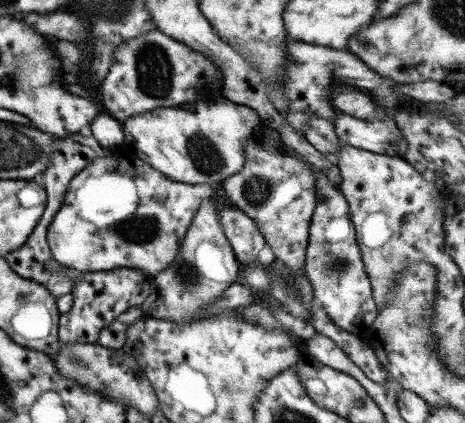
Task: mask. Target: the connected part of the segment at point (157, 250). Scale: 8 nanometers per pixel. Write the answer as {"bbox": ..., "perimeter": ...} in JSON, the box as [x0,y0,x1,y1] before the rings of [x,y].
{"bbox":[46,150,217,277],"perimeter":[[[125,150],[96,157],[69,180],[61,205],[47,226],[46,242],[51,258],[78,272],[133,268],[152,277],[165,270],[174,260],[199,202],[202,198],[215,196],[217,190],[217,183],[191,185],[171,181]]]}

